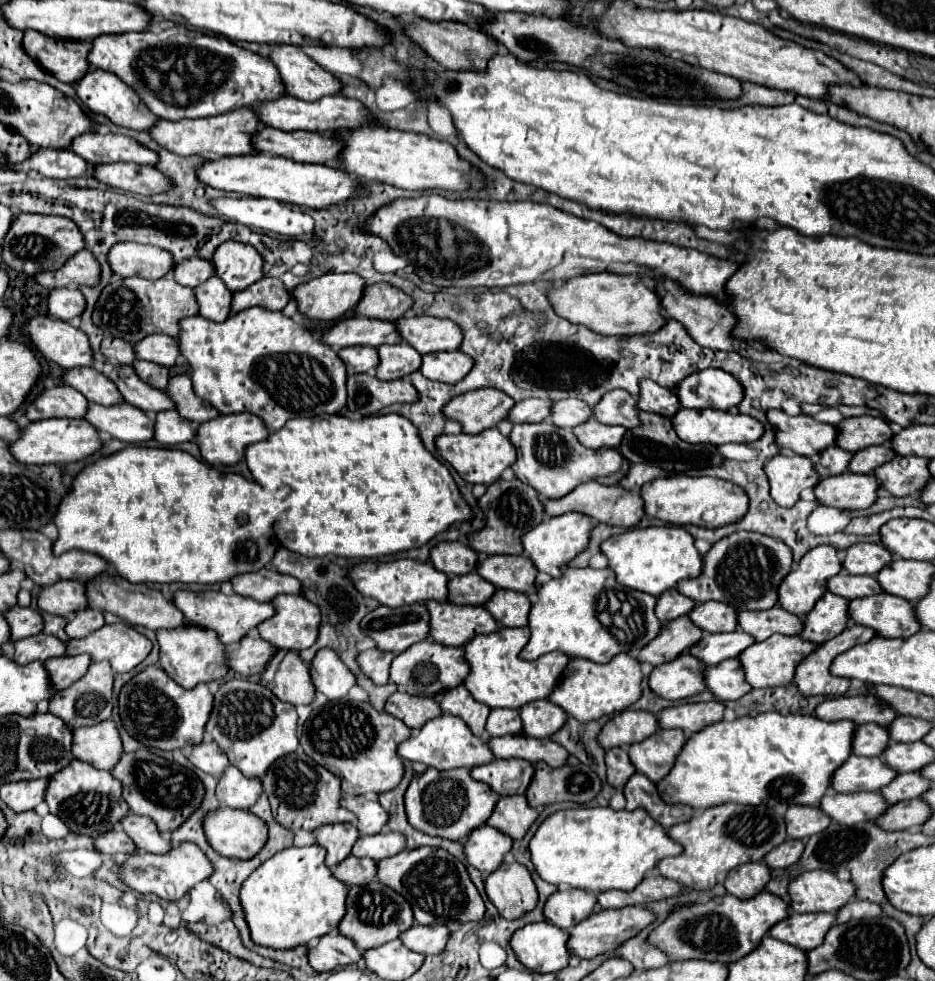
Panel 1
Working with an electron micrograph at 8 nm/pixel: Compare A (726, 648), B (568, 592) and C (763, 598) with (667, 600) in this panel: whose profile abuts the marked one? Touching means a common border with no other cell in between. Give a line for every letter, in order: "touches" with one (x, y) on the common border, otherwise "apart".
A: apart
B: touches (655, 612)
C: touches (686, 596)

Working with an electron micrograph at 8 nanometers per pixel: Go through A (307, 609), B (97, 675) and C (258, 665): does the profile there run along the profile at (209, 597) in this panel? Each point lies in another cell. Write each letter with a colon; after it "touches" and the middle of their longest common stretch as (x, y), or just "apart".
A: touches (270, 617)
B: apart
C: touches (241, 639)

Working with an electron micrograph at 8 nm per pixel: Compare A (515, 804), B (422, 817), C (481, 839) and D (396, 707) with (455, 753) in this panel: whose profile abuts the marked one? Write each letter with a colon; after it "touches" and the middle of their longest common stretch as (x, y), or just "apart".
A: apart
B: touches (449, 769)
C: apart
D: touches (427, 721)

